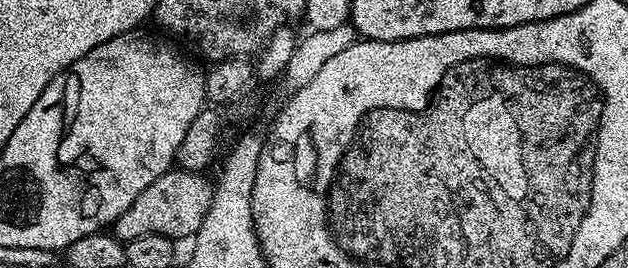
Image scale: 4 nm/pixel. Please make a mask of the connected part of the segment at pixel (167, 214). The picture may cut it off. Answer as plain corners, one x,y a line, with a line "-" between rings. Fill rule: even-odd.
165,172
156,178
156,182
152,182
152,186
145,188
144,194
140,194
140,198
136,198
124,214
120,214
118,221
112,225
113,235
123,242
144,238
144,234
160,234
175,242
181,242
185,236
186,239
193,238
200,230
214,197
214,184
206,178
197,172

